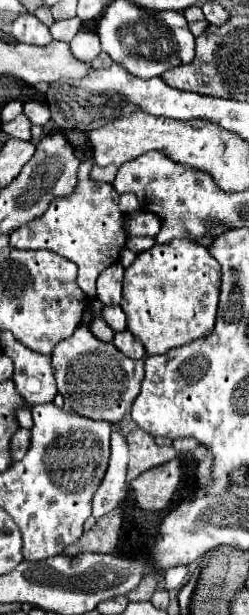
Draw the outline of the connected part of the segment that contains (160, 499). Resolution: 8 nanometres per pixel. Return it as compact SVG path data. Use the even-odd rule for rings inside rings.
M172 459L164 465L152 467L150 471L138 475L130 483L138 507L154 511L164 509L170 503L174 491L178 489L178 483L182 479L182 469L184 463L180 459Z

